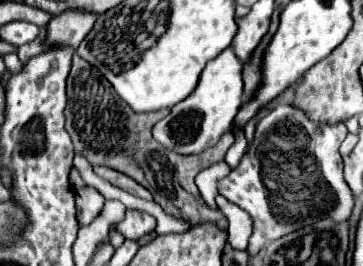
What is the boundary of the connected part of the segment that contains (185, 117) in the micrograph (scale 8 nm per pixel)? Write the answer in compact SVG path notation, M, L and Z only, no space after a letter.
M225 49L221 55L217 55L209 65L203 69L199 85L195 91L181 103L177 103L171 113L155 123L153 137L165 145L167 149L179 153L179 155L193 155L201 153L217 143L217 139L229 131L231 121L235 119L241 101L243 101L243 79L241 79L243 63L233 53L233 49Z

